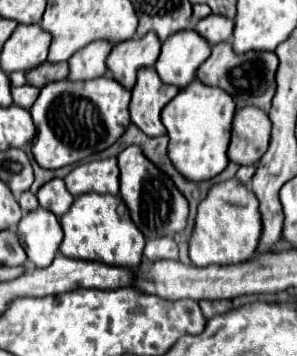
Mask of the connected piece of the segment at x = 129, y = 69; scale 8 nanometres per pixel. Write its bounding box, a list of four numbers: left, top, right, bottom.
[108,32,160,90]

